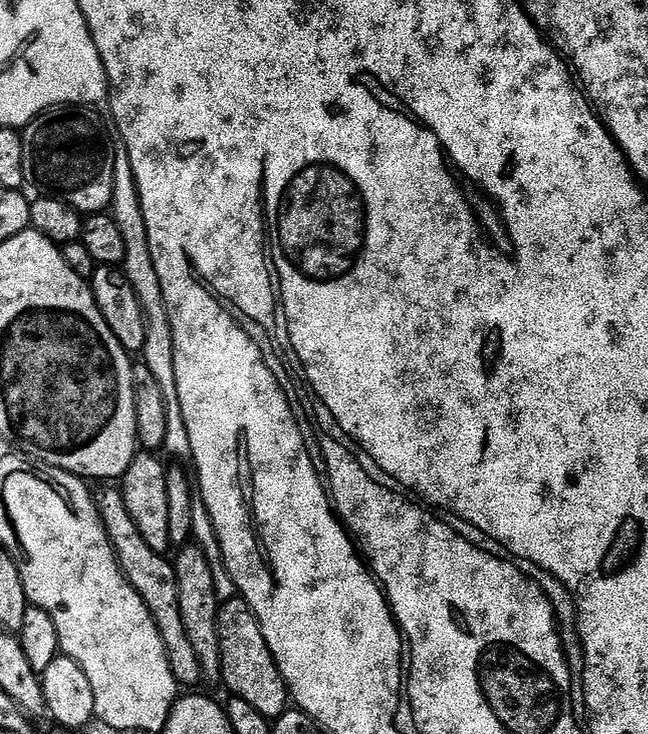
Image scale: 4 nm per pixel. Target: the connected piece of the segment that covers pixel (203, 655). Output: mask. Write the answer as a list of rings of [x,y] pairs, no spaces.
[[[189,542],[179,549],[174,556],[174,567],[178,578],[178,606],[182,610],[182,626],[186,626],[186,638],[190,638],[190,646],[194,646],[194,654],[198,654],[200,671],[203,679],[221,679],[220,635],[218,634],[218,614],[221,599],[216,595],[214,574],[210,570],[210,562],[199,544]]]

